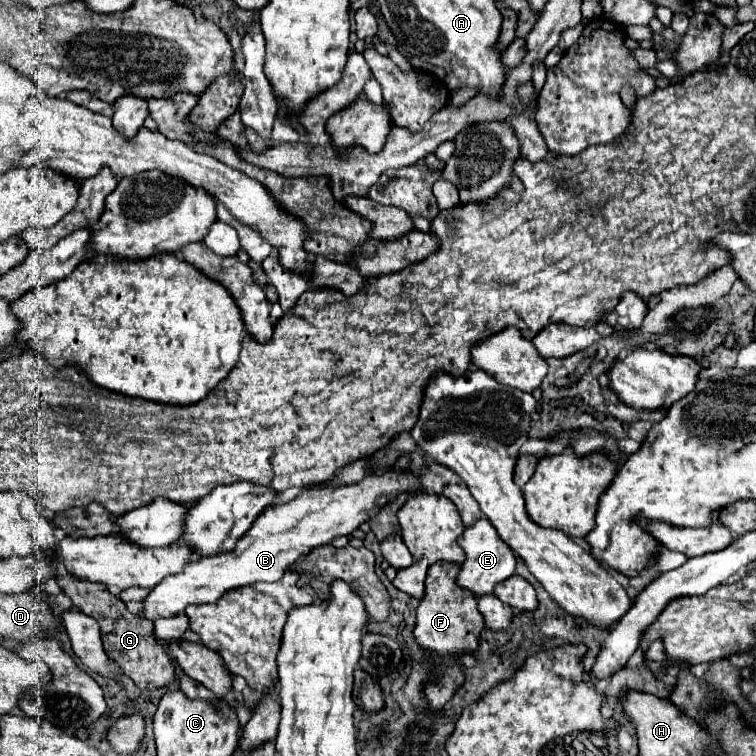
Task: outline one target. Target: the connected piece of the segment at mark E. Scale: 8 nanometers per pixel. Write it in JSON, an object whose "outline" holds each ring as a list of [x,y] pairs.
{"outline":[[[478,520],[478,524],[474,524],[474,528],[466,528],[462,538],[458,540],[460,548],[466,552],[466,560],[462,562],[462,568],[456,576],[458,586],[472,592],[476,598],[492,594],[494,586],[506,578],[510,578],[516,570],[516,556],[514,552],[500,540],[500,536],[496,536],[496,528],[486,520]]]}

